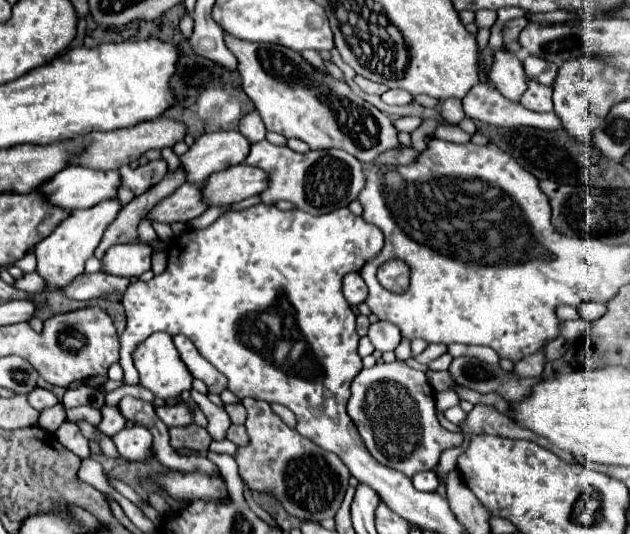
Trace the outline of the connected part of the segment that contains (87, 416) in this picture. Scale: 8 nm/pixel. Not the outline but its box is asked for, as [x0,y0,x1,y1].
[66,407,102,425]

